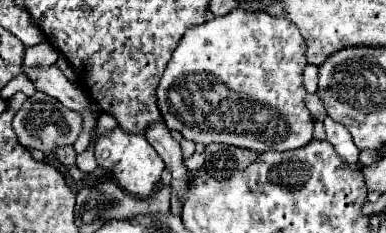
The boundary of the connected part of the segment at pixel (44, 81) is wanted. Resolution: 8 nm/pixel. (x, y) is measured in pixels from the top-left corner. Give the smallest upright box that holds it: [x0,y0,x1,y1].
[25,66,97,152]

